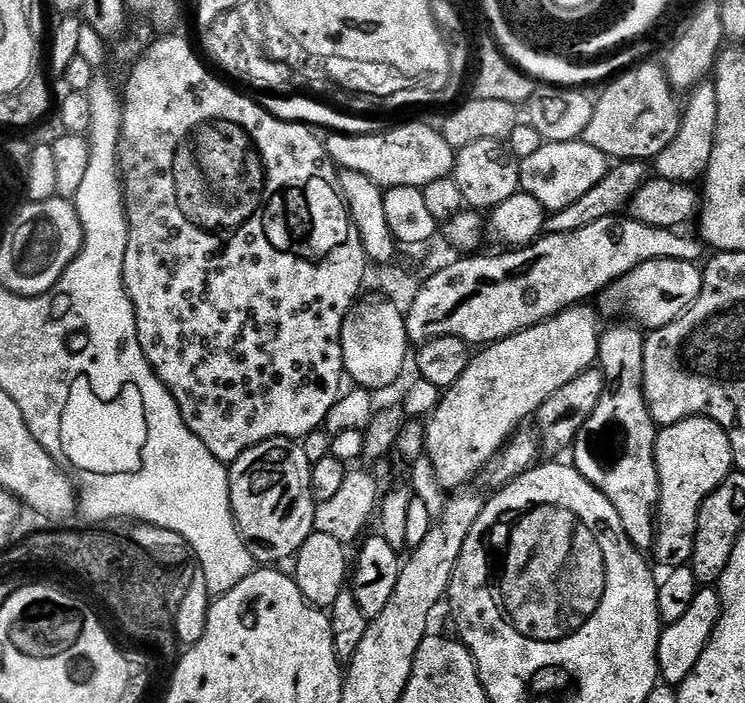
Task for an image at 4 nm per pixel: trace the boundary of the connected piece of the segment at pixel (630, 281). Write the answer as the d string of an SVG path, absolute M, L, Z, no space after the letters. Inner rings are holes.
M651 260L644 262L606 289L606 297L616 308L632 304L632 312L645 329L655 330L673 324L700 296L704 273L699 263L691 260Z

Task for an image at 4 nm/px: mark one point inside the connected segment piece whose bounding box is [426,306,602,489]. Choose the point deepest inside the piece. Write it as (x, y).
(507, 381)

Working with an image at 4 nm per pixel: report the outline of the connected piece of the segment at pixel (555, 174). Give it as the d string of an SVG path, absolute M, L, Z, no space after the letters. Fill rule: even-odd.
M584 139L571 140L570 142L547 142L530 158L519 161L520 187L528 196L533 196L538 203L549 213L560 212L570 207L582 194L594 190L598 182L608 172L610 167L609 157L602 154L594 146L590 146Z

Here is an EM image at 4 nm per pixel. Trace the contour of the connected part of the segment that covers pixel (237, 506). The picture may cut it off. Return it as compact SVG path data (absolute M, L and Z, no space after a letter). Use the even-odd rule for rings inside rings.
M268 440L232 461L228 474L232 512L257 565L280 566L283 560L291 561L312 536L317 506L310 490L312 465L303 447L291 440Z

